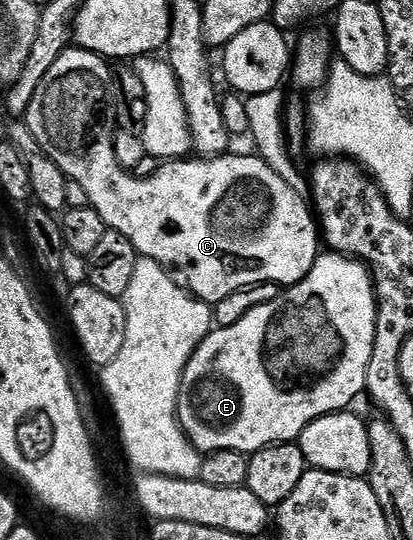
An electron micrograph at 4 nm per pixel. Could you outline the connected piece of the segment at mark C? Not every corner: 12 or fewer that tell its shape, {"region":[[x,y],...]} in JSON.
{"region":[[66,49],[24,118],[90,208],[207,303],[320,252],[257,155],[116,163],[107,58]]}

